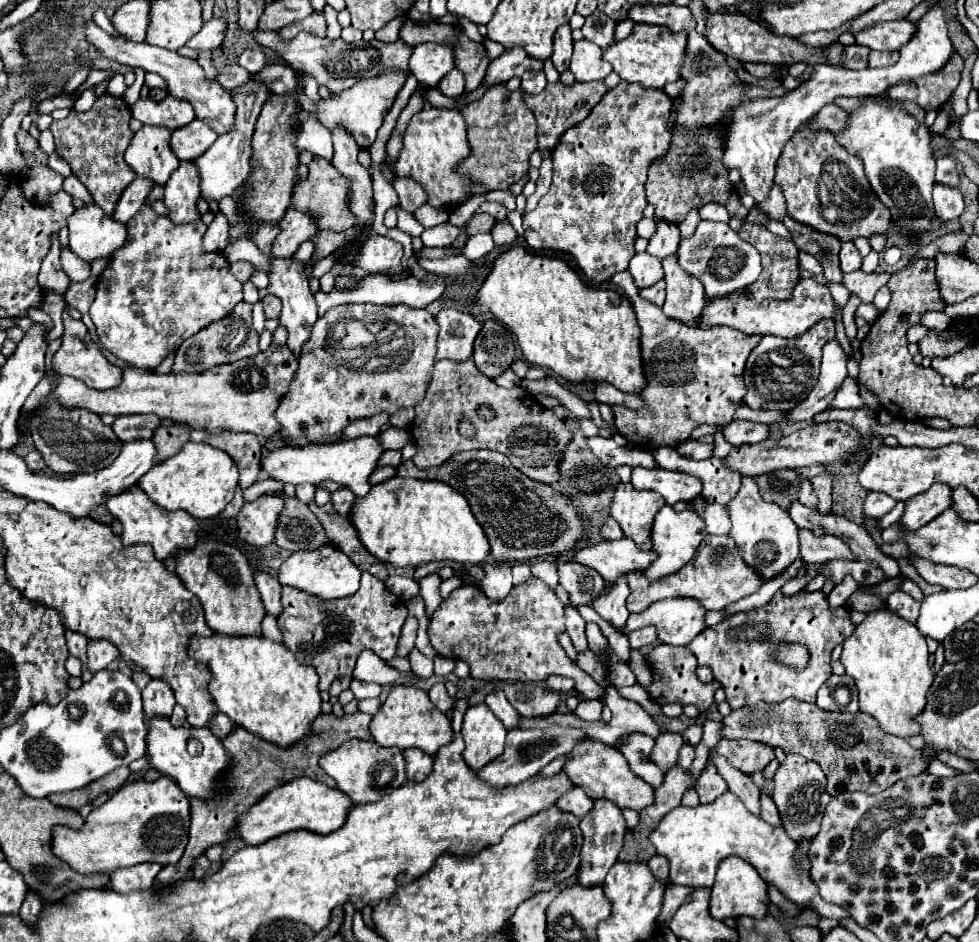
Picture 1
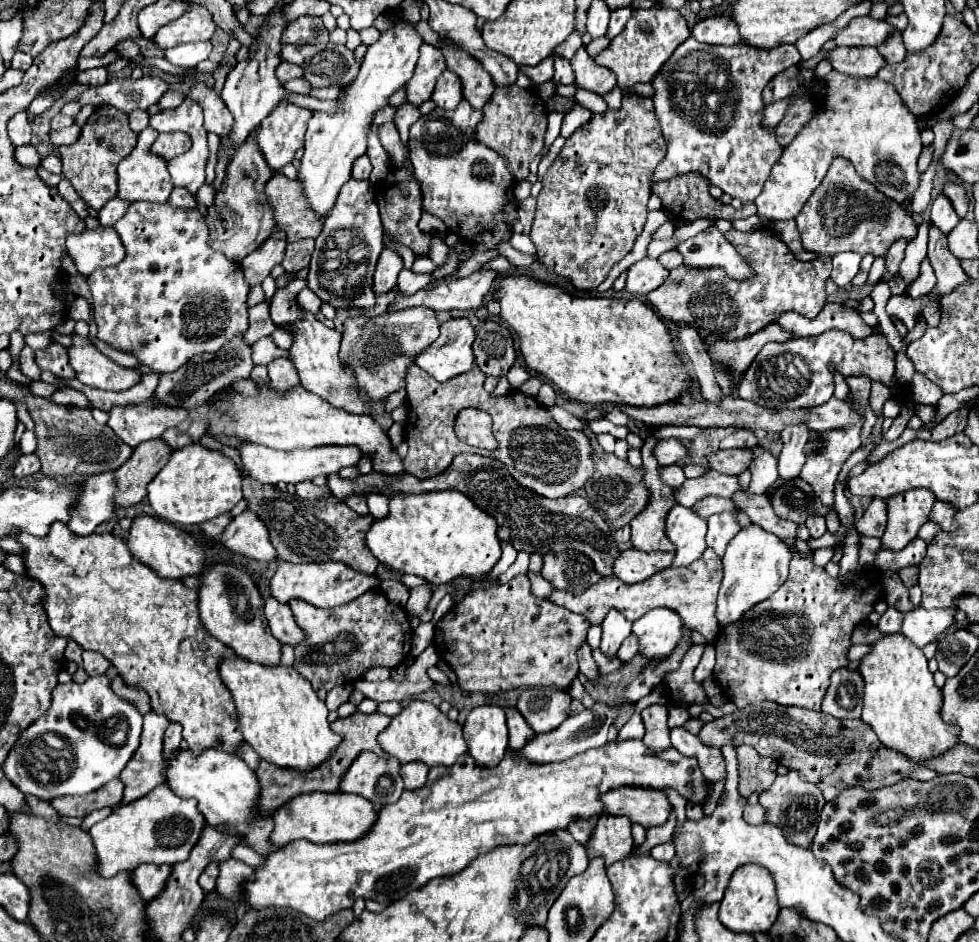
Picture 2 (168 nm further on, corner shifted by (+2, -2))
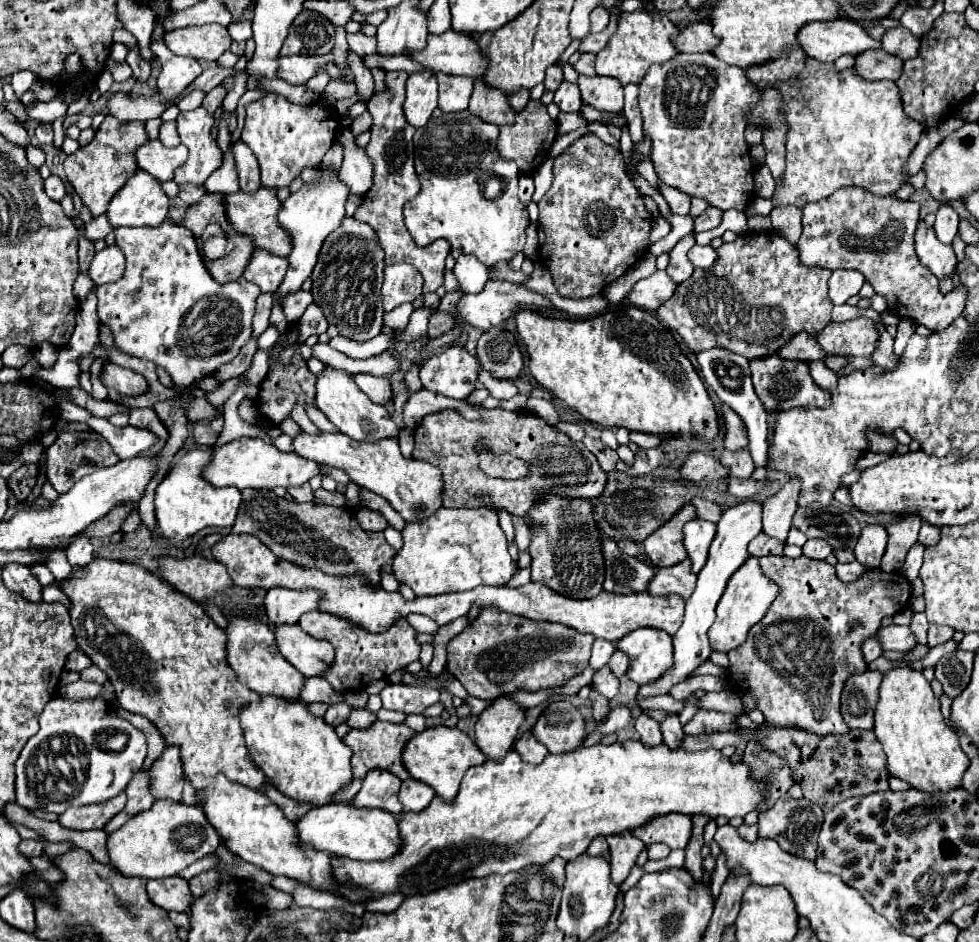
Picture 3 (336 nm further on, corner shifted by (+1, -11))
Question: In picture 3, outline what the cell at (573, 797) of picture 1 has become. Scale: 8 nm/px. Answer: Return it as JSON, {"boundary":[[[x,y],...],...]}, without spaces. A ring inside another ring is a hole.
{"boundary":[[[599,835],[599,839],[591,841],[591,847],[585,851],[587,855],[593,855],[593,857],[603,857],[603,859],[609,859],[609,847],[607,847],[607,841],[605,837]]]}

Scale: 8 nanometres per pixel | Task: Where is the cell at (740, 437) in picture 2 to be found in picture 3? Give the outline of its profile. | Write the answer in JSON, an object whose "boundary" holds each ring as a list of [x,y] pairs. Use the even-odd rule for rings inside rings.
{"boundary":[[[725,449],[719,461],[731,469],[731,475],[733,475],[733,477],[747,479],[747,477],[751,475],[751,471],[753,471],[751,453],[749,453],[747,449],[743,449],[743,451],[727,451],[727,449]]]}

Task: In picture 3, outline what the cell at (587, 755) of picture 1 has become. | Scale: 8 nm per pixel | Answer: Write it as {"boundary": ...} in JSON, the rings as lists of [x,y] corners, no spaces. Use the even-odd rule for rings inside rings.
{"boundary":[[[663,815],[663,819],[651,819],[643,827],[631,831],[647,847],[653,843],[665,843],[671,849],[685,849],[691,835],[691,817],[687,815]]]}

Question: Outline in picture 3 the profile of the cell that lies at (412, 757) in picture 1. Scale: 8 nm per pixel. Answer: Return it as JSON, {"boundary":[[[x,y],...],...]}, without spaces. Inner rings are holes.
{"boundary":[[[405,779],[399,789],[399,801],[403,803],[403,811],[421,811],[431,803],[435,791],[427,787],[427,783],[419,783],[417,779]]]}

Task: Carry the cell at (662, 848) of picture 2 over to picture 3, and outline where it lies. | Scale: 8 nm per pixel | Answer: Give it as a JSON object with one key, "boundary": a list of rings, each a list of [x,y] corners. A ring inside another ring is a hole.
{"boundary":[[[663,843],[649,845],[649,847],[647,847],[647,851],[649,851],[649,859],[655,859],[655,861],[659,861],[659,859],[665,859],[665,857],[671,853],[671,849],[669,849],[667,845],[663,845]]]}

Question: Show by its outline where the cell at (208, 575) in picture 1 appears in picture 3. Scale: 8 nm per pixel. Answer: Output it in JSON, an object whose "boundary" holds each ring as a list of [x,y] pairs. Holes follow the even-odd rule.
{"boundary":[[[233,615],[227,619],[227,627],[223,631],[227,635],[227,663],[249,689],[253,689],[259,695],[299,699],[299,689],[305,677],[291,663],[283,659],[283,655],[275,645],[275,635],[269,629],[269,625],[261,623],[255,617]]]}

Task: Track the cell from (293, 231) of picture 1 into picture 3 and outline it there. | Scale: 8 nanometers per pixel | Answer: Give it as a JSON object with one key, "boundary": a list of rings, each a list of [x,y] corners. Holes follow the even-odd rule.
{"boundary":[[[253,251],[253,257],[243,273],[243,277],[255,285],[263,293],[277,291],[279,283],[283,281],[283,275],[287,273],[287,259],[277,255],[267,255],[267,251]]]}

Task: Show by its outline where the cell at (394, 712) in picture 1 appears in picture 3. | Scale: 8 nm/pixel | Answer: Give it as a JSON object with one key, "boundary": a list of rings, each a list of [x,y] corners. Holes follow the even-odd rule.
{"boundary":[[[437,725],[437,727],[427,727],[425,731],[421,731],[415,737],[411,737],[405,743],[403,751],[401,751],[401,759],[403,759],[403,765],[405,765],[405,769],[409,771],[409,775],[413,779],[431,785],[437,795],[441,795],[443,799],[451,801],[459,791],[459,783],[461,783],[465,771],[471,765],[481,765],[485,761],[485,755],[457,727]]]}

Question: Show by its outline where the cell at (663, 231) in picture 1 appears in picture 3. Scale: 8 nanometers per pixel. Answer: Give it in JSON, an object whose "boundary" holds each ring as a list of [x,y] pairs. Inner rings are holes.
{"boundary":[[[689,233],[685,235],[671,251],[671,261],[667,265],[667,275],[675,281],[675,283],[683,283],[685,279],[691,277],[693,273],[693,265],[689,261],[687,254],[689,249],[695,245],[695,235]]]}

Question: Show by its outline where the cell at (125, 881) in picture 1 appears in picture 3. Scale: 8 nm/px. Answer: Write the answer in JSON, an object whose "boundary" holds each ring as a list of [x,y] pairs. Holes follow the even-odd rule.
{"boundary":[[[181,877],[147,879],[145,887],[149,893],[149,899],[165,911],[187,911],[187,907],[193,901],[189,883]]]}

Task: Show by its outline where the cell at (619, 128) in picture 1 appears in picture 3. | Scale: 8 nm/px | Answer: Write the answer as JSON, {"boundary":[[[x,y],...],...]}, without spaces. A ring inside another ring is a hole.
{"boundary":[[[587,133],[571,143],[553,165],[553,185],[545,193],[539,205],[539,261],[551,271],[557,291],[569,299],[585,299],[599,295],[609,281],[621,277],[629,267],[635,265],[639,257],[647,253],[649,229],[653,223],[651,213],[643,205],[643,195],[633,181],[633,165],[643,159],[651,159],[651,139],[643,135],[639,145],[633,145],[631,159],[625,163],[621,149],[603,143],[595,133]]]}

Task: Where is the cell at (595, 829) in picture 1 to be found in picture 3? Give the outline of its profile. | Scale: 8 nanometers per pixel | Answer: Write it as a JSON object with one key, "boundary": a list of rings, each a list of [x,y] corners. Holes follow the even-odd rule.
{"boundary":[[[621,833],[621,835],[607,835],[607,843],[609,843],[609,853],[611,853],[611,879],[615,885],[621,885],[631,867],[637,861],[637,855],[641,853],[641,849],[645,847],[643,841],[639,841],[637,837],[633,837],[631,833]]]}

